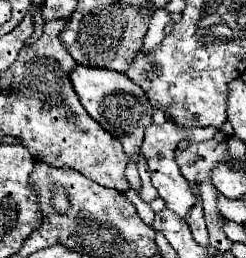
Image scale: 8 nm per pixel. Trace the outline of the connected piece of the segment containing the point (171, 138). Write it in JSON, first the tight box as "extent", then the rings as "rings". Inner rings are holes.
{"extent":[142,119,219,217],"rings":[[[166,119],[164,125],[150,125],[146,129],[146,135],[144,135],[144,143],[142,143],[142,155],[144,159],[148,161],[148,167],[150,167],[150,175],[152,175],[152,185],[158,189],[160,197],[166,201],[166,207],[170,211],[174,211],[176,215],[180,217],[186,217],[188,209],[194,205],[194,195],[188,187],[188,181],[182,177],[180,173],[180,167],[174,159],[174,151],[176,151],[176,145],[182,141],[182,139],[193,138],[193,144],[200,143],[212,139],[219,130],[214,127],[191,127],[184,128],[176,125],[174,121]]]}

